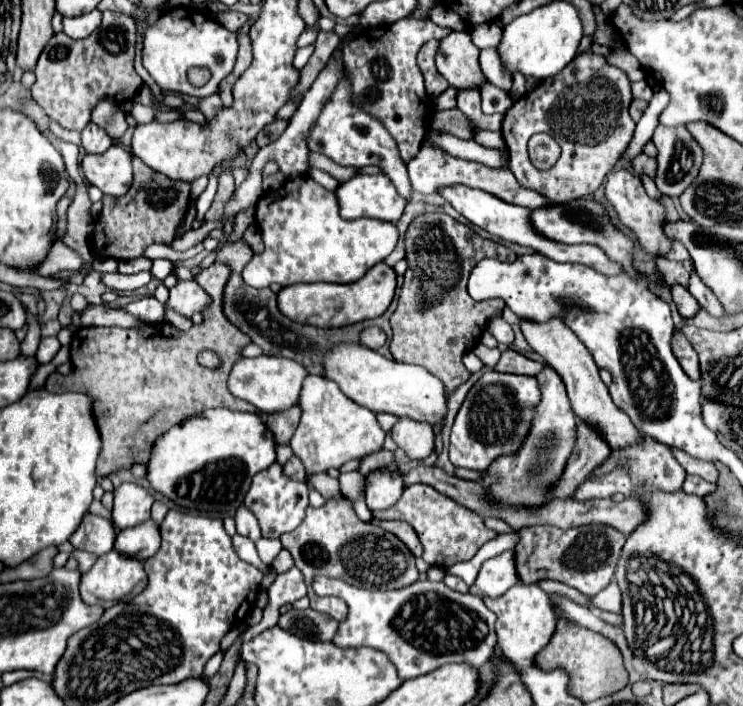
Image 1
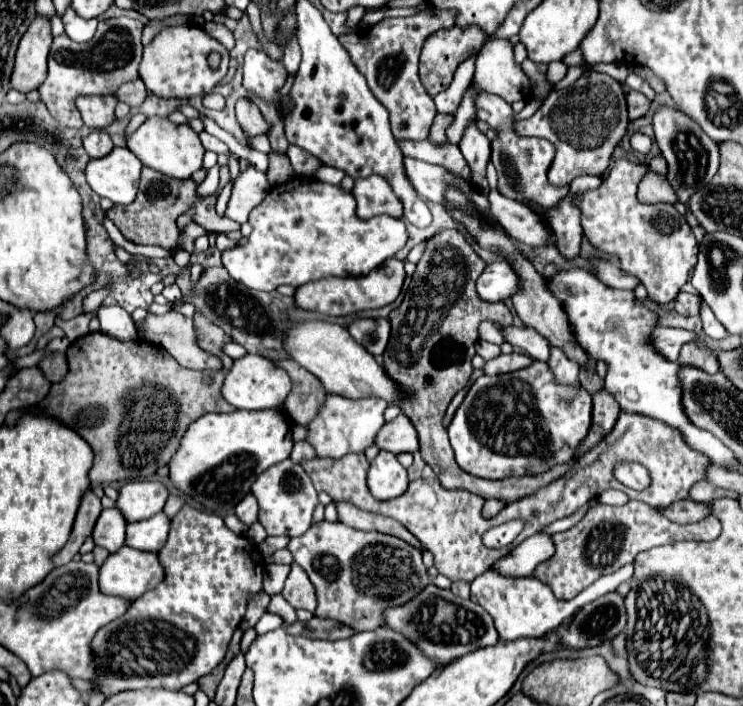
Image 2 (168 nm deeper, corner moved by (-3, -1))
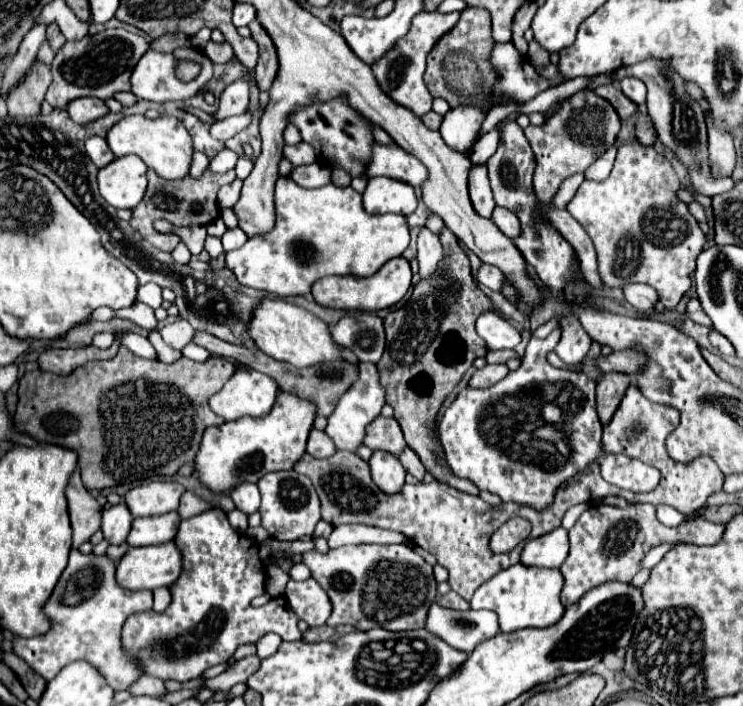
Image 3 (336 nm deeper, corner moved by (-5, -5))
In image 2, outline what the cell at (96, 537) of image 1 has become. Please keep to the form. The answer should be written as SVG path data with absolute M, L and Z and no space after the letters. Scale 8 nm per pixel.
M117 507L103 509L93 529L95 545L107 549L109 553L117 551L125 543L125 525L125 517L117 511Z

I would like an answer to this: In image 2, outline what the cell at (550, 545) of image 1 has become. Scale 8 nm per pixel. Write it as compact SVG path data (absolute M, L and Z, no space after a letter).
M629 501L623 507L611 507L599 503L597 507L589 509L585 517L573 525L567 531L553 533L551 541L555 545L555 555L543 563L537 565L533 577L551 587L553 595L557 599L573 599L579 595L585 587L595 583L603 575L611 575L619 571L623 565L631 563L639 551L675 543L675 541L713 541L721 533L721 523L709 515L707 519L701 519L699 523L689 525L677 525L669 523L663 515L657 515L657 511L641 501Z

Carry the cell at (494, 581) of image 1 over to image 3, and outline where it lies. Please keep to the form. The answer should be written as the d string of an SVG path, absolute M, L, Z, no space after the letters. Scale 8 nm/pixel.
M557 527L551 533L545 533L537 539L525 543L521 553L521 563L529 567L561 567L569 553L569 539L563 527Z

